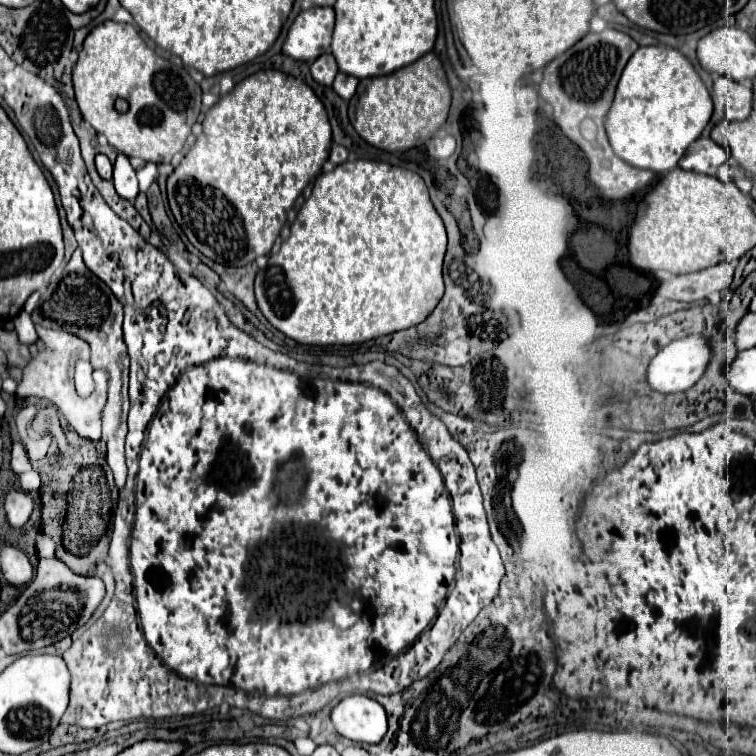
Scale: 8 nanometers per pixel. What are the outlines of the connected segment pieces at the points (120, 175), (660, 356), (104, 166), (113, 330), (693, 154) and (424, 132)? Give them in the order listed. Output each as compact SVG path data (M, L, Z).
M118 154L116 162L114 162L114 178L112 180L114 180L118 196L122 196L124 200L130 200L130 202L136 200L136 196L140 192L136 172L124 154Z
M688 336L688 338L682 338L682 340L674 340L672 344L662 348L650 360L648 370L646 370L648 386L654 392L660 392L660 394L684 392L684 390L692 388L698 382L698 378L704 374L704 368L708 364L708 356L710 356L710 350L708 350L708 346L706 346L702 336Z
M98 154L96 156L96 170L98 170L98 174L104 180L110 180L112 178L112 164L110 164L110 160L104 154Z
M76 250L64 268L64 278L58 282L56 290L50 294L48 300L38 302L36 310L32 312L34 324L52 330L70 332L84 342L90 344L92 350L92 364L80 360L76 364L76 390L78 394L90 394L94 388L92 384L92 366L104 368L108 372L108 400L102 412L102 440L108 444L108 466L114 472L116 486L122 488L126 482L126 464L124 464L124 436L126 436L126 416L128 416L128 398L126 398L126 384L128 384L128 352L122 340L122 304L116 296L108 290L108 286L96 278L84 264L82 252Z
M700 136L688 146L686 154L680 158L678 164L684 170L714 176L718 166L724 164L726 160L728 160L728 152L718 142L714 142L708 136Z
M434 52L420 60L378 78L362 78L348 104L348 118L354 130L372 146L386 152L404 152L422 146L446 122L450 108L450 86L444 68Z

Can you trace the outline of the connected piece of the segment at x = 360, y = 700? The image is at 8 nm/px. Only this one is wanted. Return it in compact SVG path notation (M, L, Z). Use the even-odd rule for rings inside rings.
M346 696L330 714L338 734L362 744L376 744L388 730L384 706L368 696Z

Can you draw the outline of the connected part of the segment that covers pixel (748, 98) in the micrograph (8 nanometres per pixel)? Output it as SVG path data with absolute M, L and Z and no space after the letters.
M720 76L714 82L714 92L718 100L724 102L726 120L744 120L752 110L752 90L738 84L732 78Z

